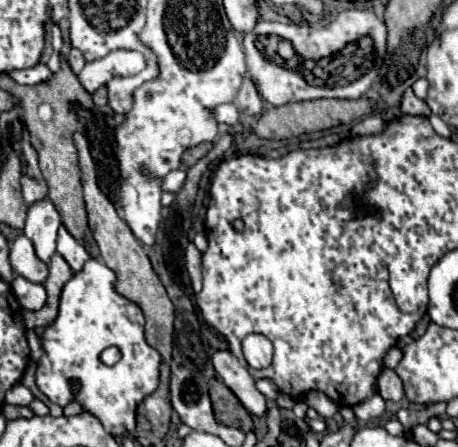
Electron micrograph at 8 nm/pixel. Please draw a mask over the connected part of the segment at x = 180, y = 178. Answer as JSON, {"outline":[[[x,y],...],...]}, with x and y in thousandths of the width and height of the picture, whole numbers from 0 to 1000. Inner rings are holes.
{"outline":[[[373,380],[356,403],[352,403],[352,425],[356,430],[386,430],[404,407],[404,380]]]}

